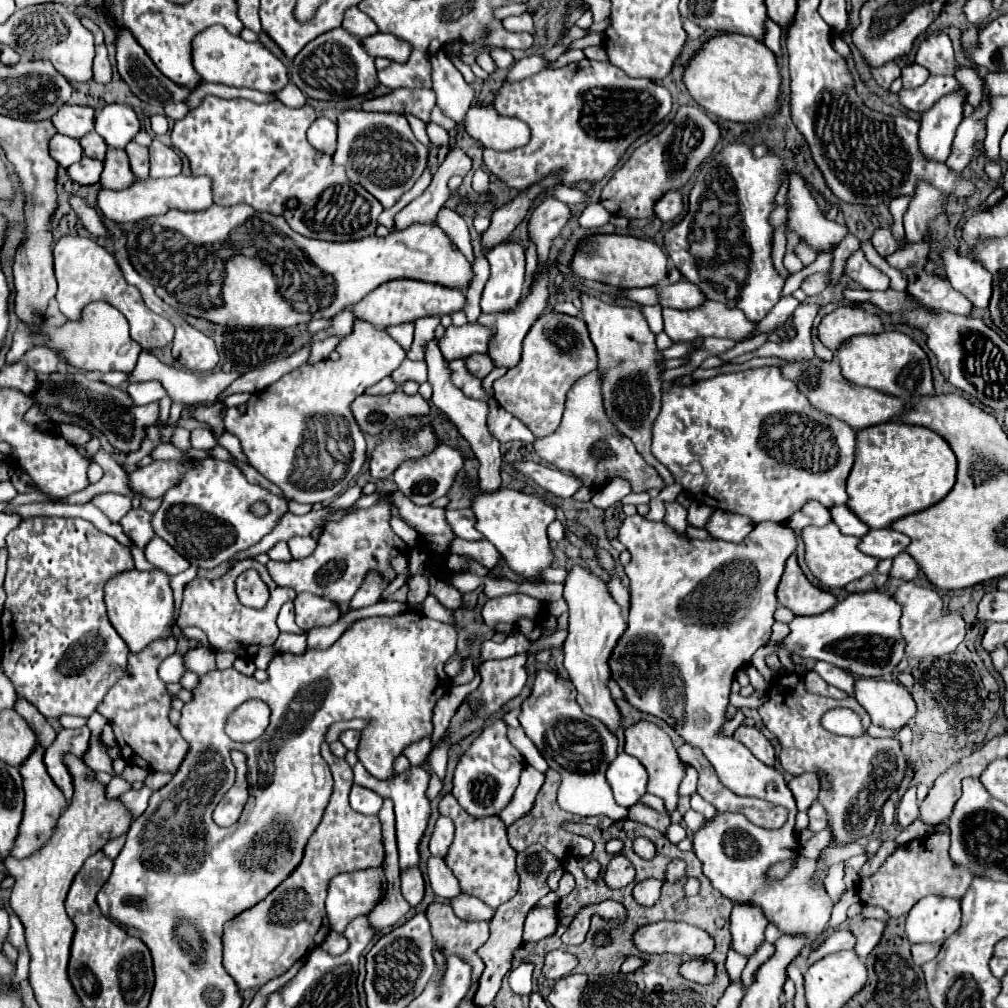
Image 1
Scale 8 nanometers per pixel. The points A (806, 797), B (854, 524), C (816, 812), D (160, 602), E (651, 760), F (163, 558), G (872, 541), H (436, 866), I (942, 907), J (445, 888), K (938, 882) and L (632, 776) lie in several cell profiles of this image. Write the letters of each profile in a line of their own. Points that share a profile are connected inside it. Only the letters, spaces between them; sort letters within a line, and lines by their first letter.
A
B
C
D
E
F
G
H J
I
K
L

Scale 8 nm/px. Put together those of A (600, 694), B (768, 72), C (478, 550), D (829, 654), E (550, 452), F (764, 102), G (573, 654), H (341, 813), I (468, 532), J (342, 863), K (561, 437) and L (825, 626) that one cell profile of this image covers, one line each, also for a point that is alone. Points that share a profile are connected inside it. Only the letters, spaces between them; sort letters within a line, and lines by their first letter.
A G
B F
C
D L
E K
H J
I

